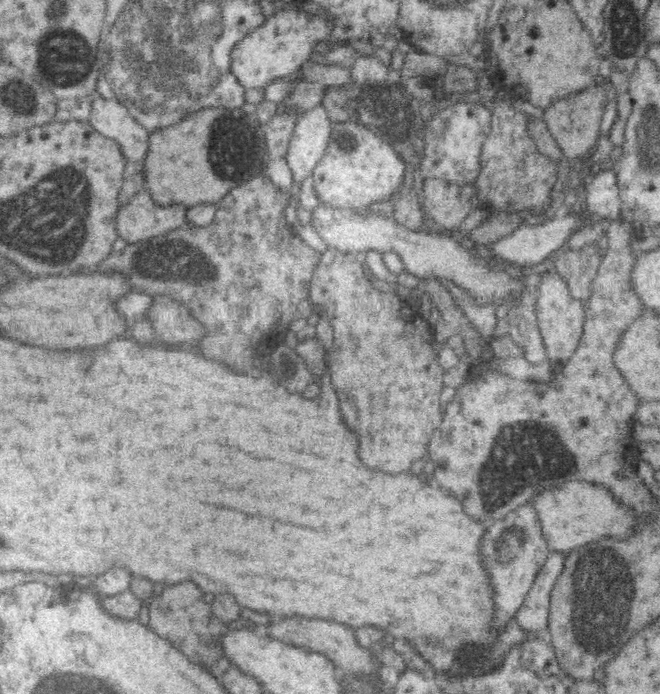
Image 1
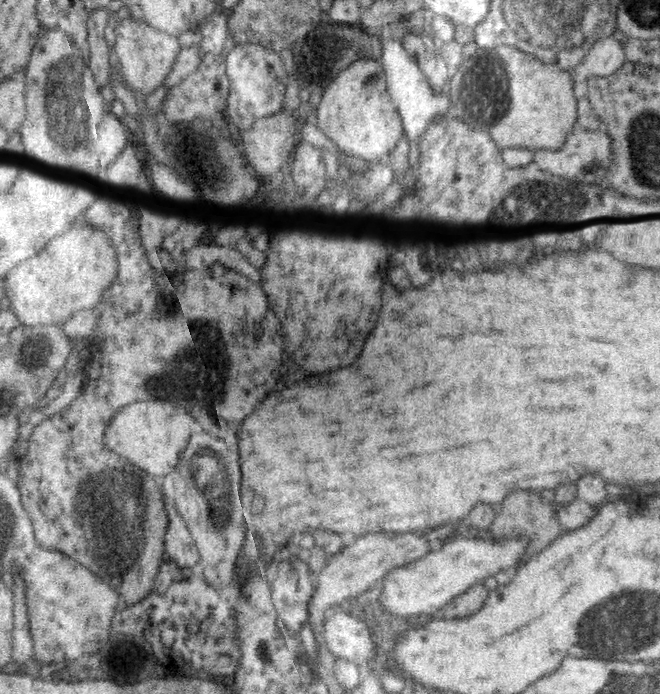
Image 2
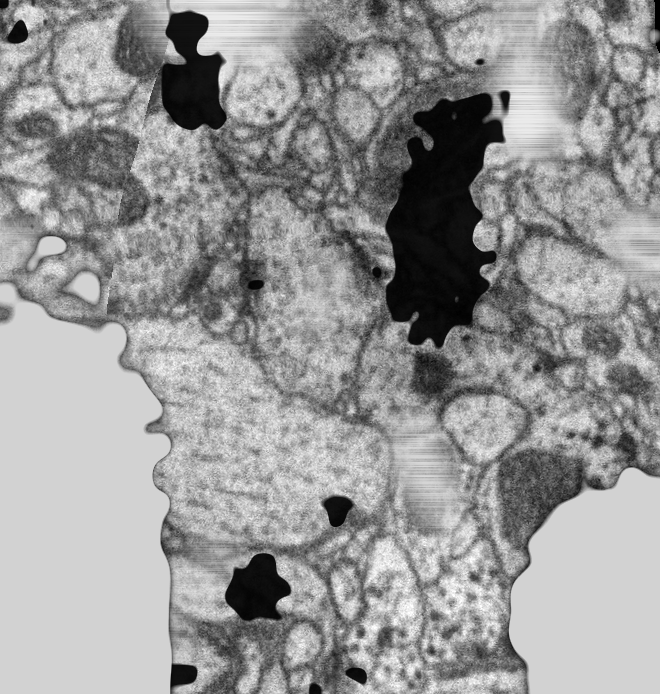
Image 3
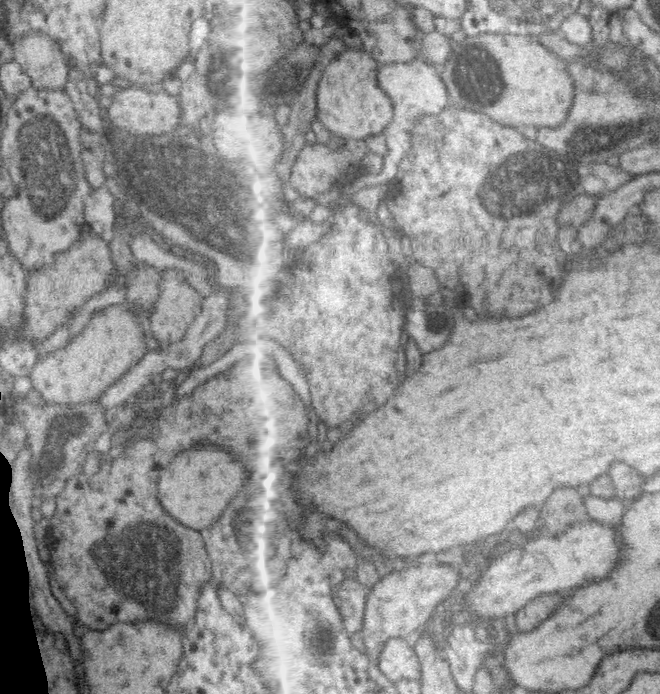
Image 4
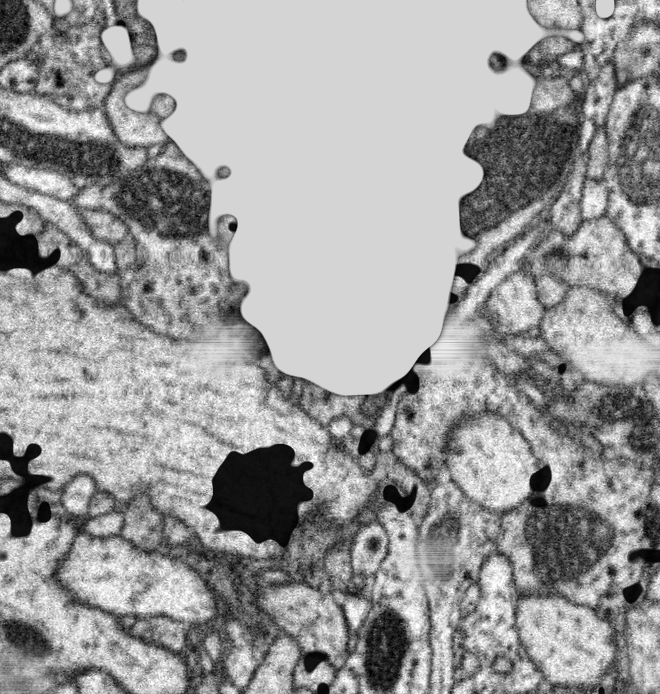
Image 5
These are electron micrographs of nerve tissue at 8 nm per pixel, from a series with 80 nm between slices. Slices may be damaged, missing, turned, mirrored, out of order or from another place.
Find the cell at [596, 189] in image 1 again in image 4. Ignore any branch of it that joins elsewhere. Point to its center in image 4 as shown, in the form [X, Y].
[99, 209]

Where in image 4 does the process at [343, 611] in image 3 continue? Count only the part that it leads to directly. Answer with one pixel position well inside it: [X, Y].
[349, 596]

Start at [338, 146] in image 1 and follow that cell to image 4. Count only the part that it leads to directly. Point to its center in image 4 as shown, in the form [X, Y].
[350, 103]

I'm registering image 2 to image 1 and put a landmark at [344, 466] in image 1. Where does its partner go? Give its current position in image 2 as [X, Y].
[367, 364]

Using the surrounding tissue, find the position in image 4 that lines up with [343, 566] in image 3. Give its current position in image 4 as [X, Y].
[350, 591]

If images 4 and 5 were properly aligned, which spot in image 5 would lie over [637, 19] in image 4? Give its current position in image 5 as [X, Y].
[46, 42]

